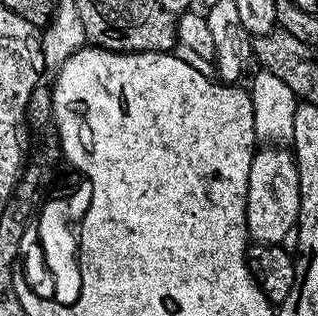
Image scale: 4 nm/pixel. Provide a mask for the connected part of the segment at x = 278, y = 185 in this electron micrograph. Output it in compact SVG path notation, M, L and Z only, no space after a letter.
M259 148L249 168L247 237L257 246L278 246L296 229L299 220L299 173L294 153L287 148Z

